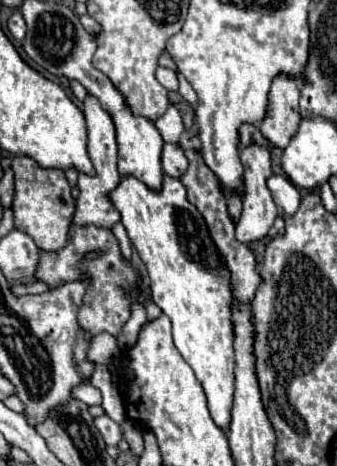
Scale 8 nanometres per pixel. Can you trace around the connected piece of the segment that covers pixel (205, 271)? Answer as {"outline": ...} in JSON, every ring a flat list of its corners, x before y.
{"outline":[[124,175,118,187,110,191,110,201,118,209,122,225,148,269,152,301,172,321,176,349,204,387,214,423,228,429,234,393,230,273,218,259,202,215,186,199,186,187,170,175,164,175,160,191,146,187,132,175]]}

